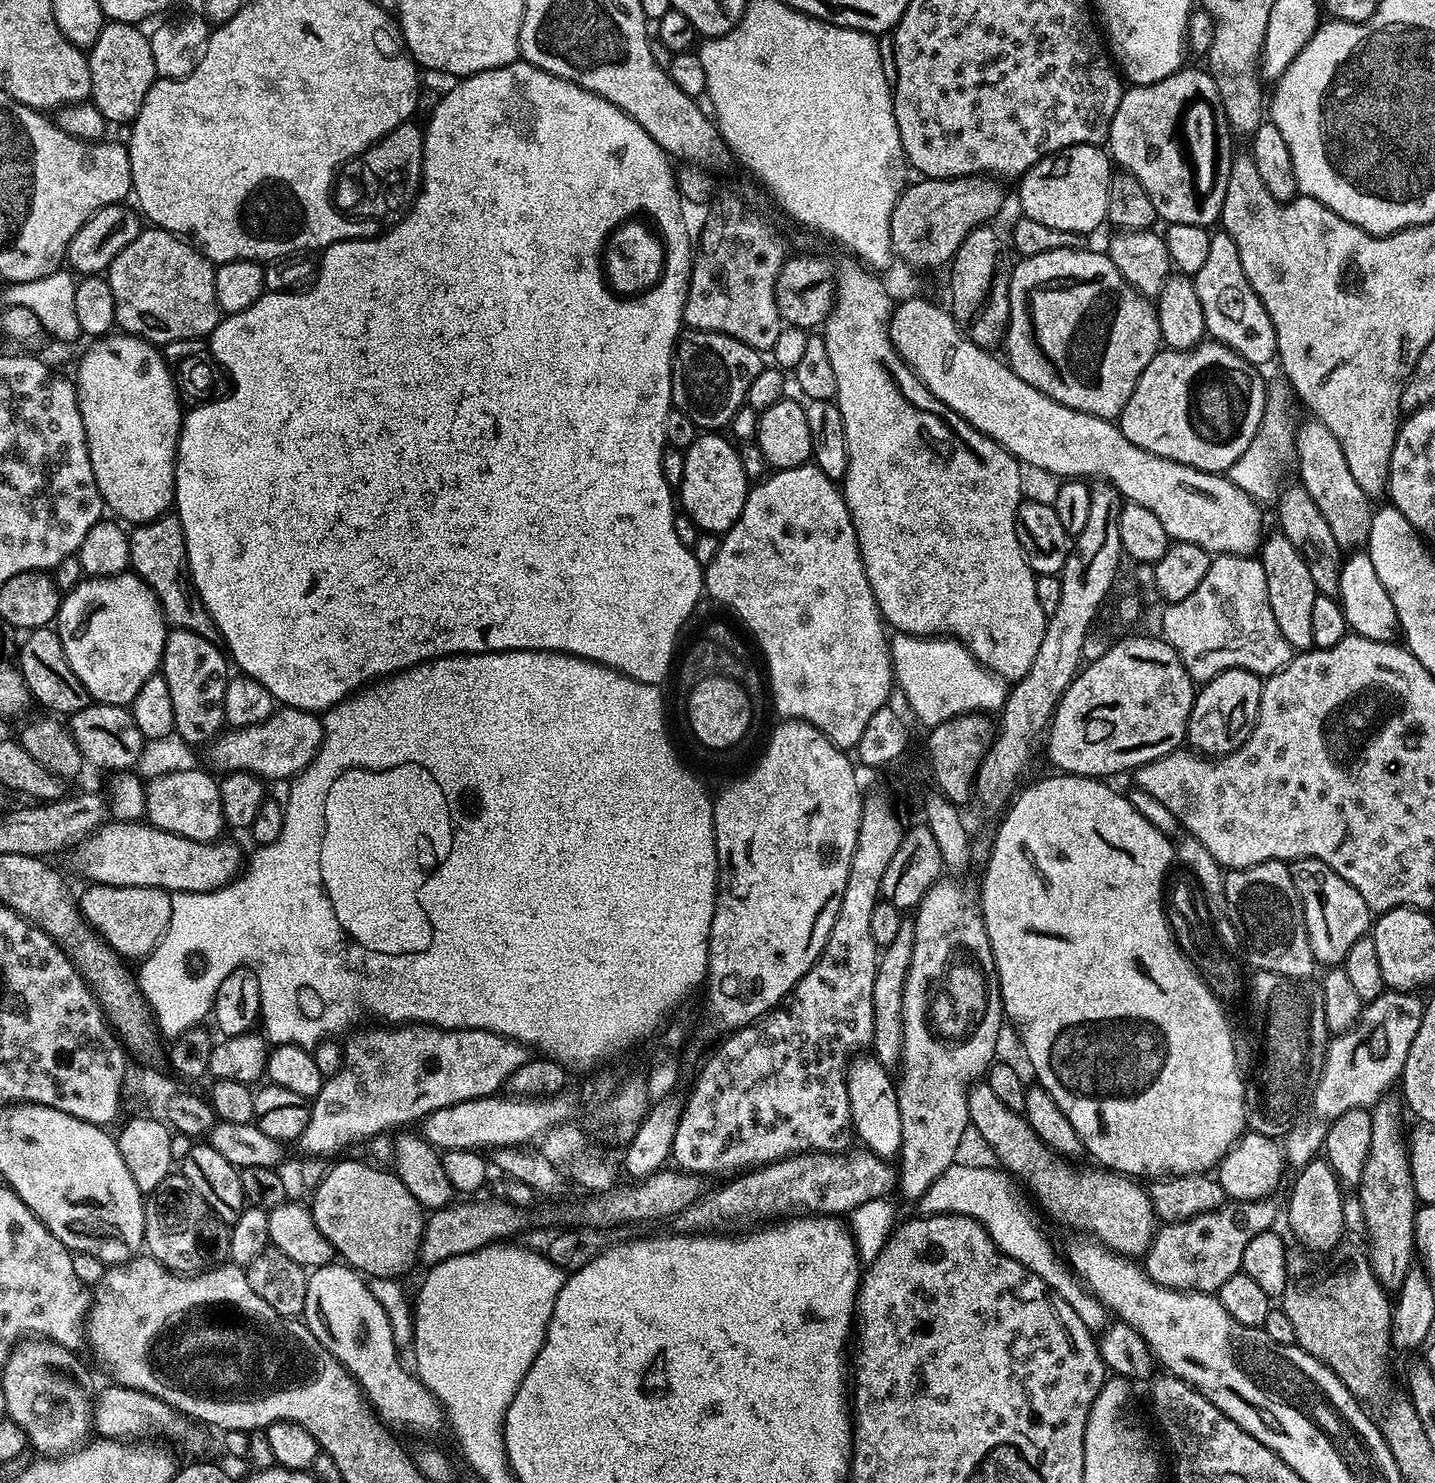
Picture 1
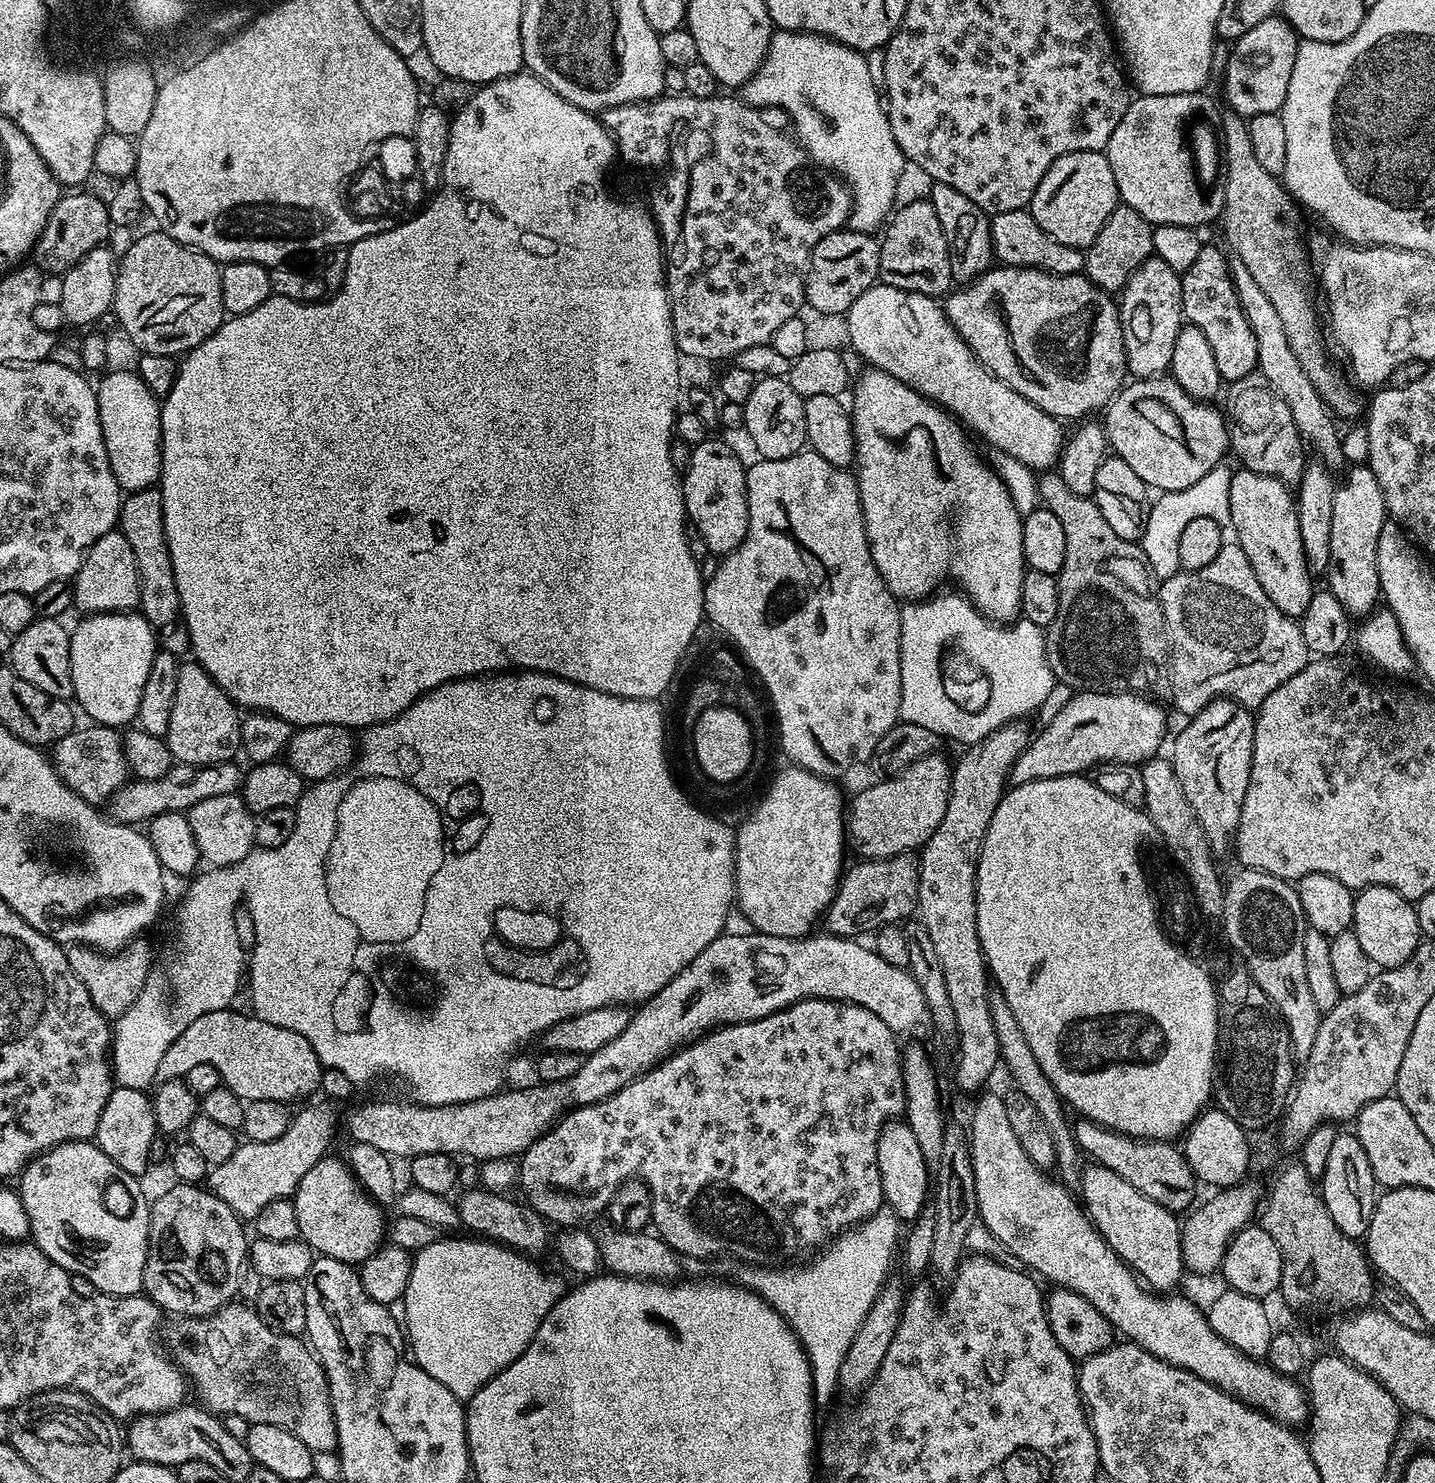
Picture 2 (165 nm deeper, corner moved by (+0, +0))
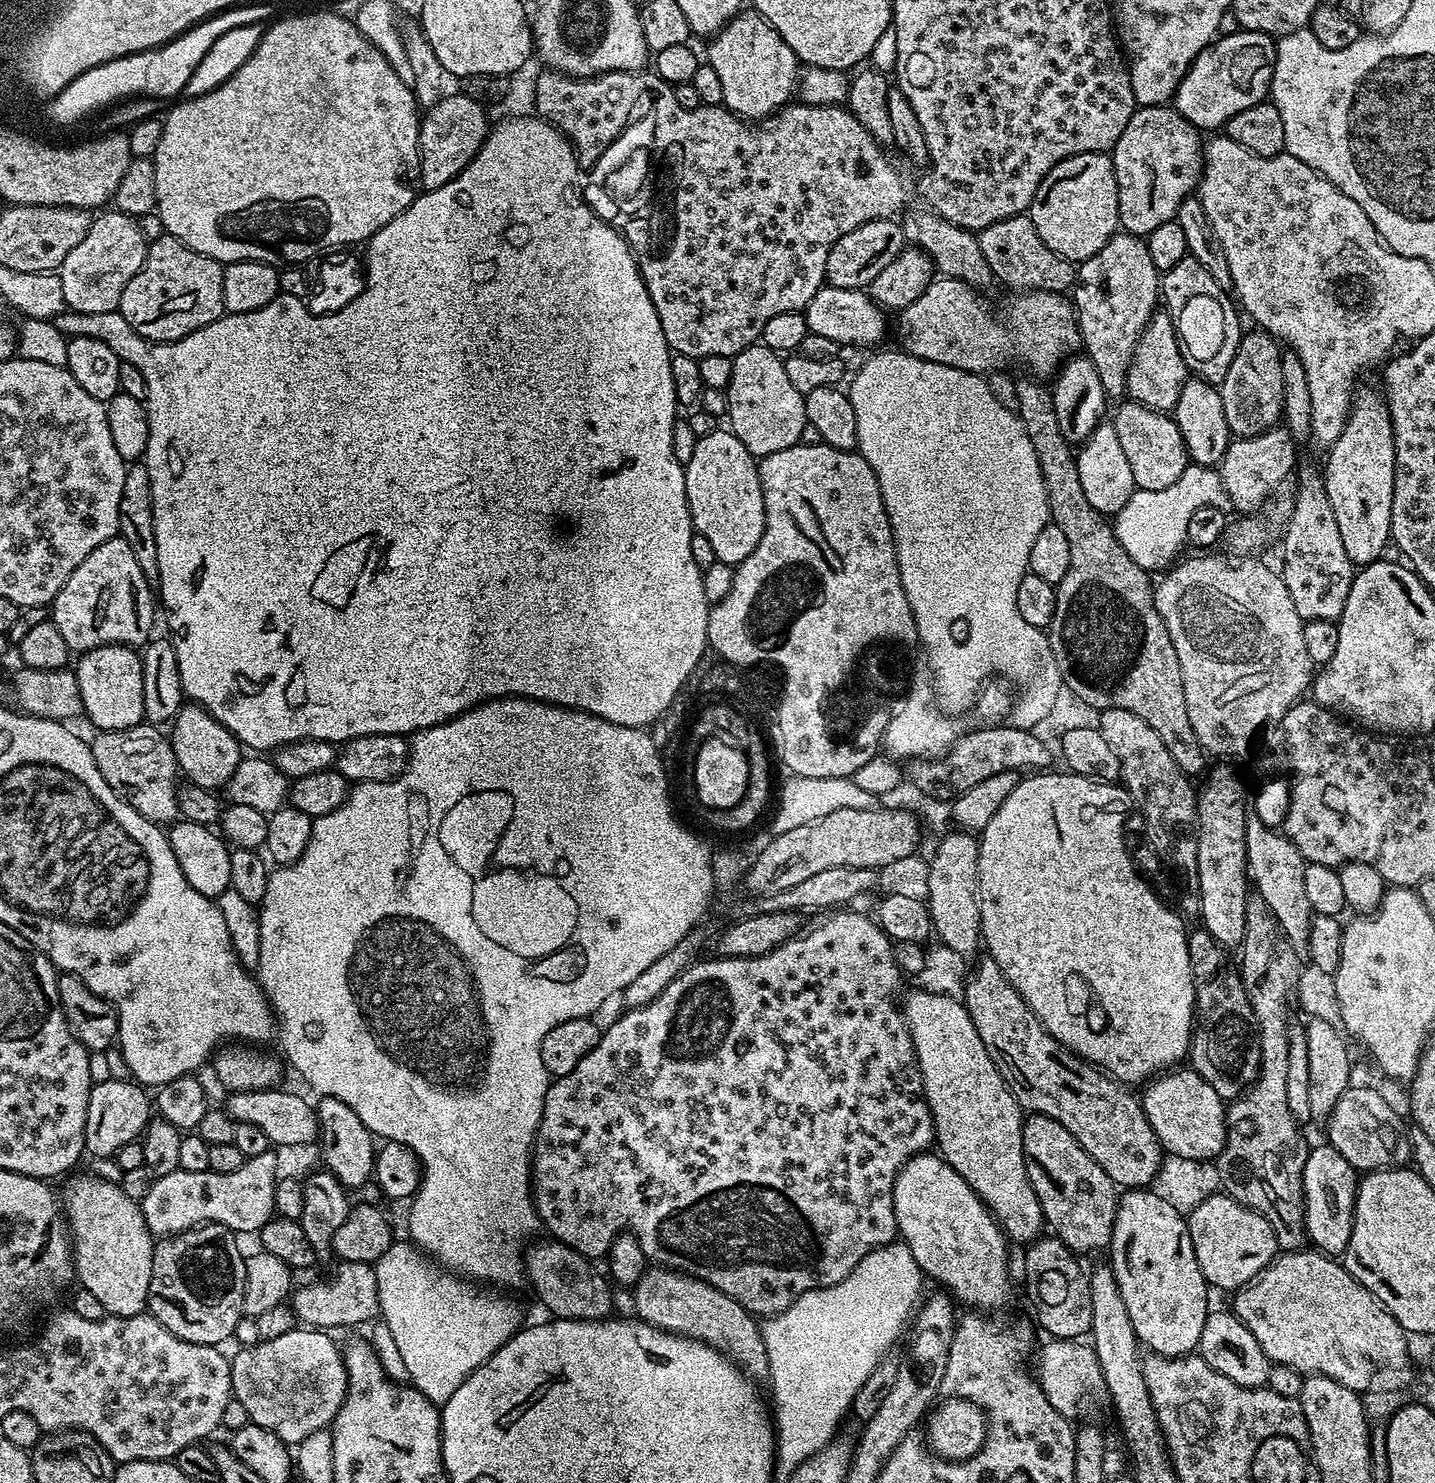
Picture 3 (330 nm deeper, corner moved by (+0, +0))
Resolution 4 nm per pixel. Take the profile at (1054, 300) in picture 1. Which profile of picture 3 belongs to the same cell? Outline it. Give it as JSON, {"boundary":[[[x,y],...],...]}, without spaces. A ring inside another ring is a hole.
{"boundary":[[[936,278],[910,306],[899,313],[903,351],[958,370],[989,374],[1011,364],[1033,368],[1035,375],[1048,378],[1082,348],[1080,321],[1073,301],[1059,292],[1012,294],[995,312],[977,289],[966,282]]]}

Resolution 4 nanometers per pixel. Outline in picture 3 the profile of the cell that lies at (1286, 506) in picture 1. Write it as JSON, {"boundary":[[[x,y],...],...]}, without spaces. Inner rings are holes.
{"boundary":[[[1263,330],[1256,332],[1245,331],[1240,337],[1240,348],[1236,352],[1234,362],[1226,374],[1224,383],[1219,385],[1222,394],[1222,406],[1226,406],[1226,420],[1230,426],[1233,437],[1243,438],[1257,436],[1268,432],[1281,423],[1284,415],[1284,378],[1282,376],[1281,345],[1275,336]]]}

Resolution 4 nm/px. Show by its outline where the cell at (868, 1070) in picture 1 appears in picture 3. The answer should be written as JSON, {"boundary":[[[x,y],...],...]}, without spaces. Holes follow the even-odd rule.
{"boundary":[[[921,1154],[918,1156],[912,1156],[903,1166],[900,1168],[900,1173],[896,1176],[894,1182],[894,1218],[896,1219],[896,1230],[899,1239],[910,1250],[910,1254],[914,1254],[914,1262],[918,1262],[921,1273],[929,1281],[937,1280],[941,1289],[947,1290],[952,1299],[964,1304],[965,1309],[968,1310],[996,1310],[992,1308],[1000,1308],[1008,1300],[1008,1295],[1012,1292],[1012,1284],[1008,1281],[1008,1247],[1010,1247],[1009,1241],[1004,1235],[1004,1231],[1001,1230],[999,1224],[989,1212],[985,1204],[980,1201],[980,1195],[978,1195],[971,1186],[966,1183],[955,1170],[944,1161],[944,1157],[939,1154]]]}

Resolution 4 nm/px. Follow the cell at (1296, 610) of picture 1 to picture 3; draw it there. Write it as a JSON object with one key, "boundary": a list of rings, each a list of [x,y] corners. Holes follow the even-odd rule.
{"boundary":[[[1284,426],[1271,428],[1268,432],[1257,436],[1233,439],[1226,450],[1224,459],[1218,465],[1220,479],[1224,482],[1224,490],[1228,494],[1231,507],[1233,509],[1236,507],[1240,514],[1259,513],[1260,507],[1275,494],[1276,487],[1291,474],[1292,467],[1296,464],[1296,451],[1298,451],[1298,445],[1287,427]]]}

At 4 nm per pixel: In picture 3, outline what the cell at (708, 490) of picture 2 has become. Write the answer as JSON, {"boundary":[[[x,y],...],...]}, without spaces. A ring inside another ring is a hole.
{"boundary":[[[717,430],[697,439],[694,455],[690,457],[690,462],[684,465],[684,481],[693,529],[700,532],[702,538],[709,540],[716,559],[733,566],[741,564],[756,549],[764,533],[764,495],[760,485],[757,457],[752,456],[750,450],[742,446],[742,442],[738,442],[733,432]]]}

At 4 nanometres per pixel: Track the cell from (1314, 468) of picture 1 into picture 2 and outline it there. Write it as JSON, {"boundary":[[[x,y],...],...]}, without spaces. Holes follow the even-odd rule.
{"boundary":[[[1228,260],[1228,275],[1232,278],[1232,289],[1242,306],[1242,314],[1246,314],[1246,322],[1250,322],[1250,330],[1258,342],[1257,369],[1266,378],[1266,382],[1290,406],[1290,415],[1294,417],[1294,426],[1298,426],[1300,439],[1307,442],[1317,457],[1329,466],[1340,464],[1344,460],[1344,452],[1340,449],[1340,436],[1332,425],[1333,413],[1327,404],[1314,390],[1314,382],[1306,378],[1306,370],[1302,370],[1302,362],[1298,362],[1294,350],[1290,350],[1290,342],[1286,338],[1286,329],[1282,326],[1282,318],[1278,318],[1278,310],[1266,298],[1262,286],[1254,282],[1250,270],[1246,270],[1241,260]]]}

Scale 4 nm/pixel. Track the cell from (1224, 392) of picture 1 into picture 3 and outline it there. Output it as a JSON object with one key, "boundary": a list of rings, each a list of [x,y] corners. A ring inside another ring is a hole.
{"boundary":[[[1127,402],[1116,412],[1114,423],[1118,430],[1118,438],[1122,441],[1122,448],[1126,450],[1126,458],[1130,458],[1130,470],[1134,470],[1134,482],[1139,490],[1166,490],[1166,486],[1174,486],[1178,478],[1188,469],[1190,457],[1188,447],[1180,433],[1175,419],[1169,413],[1156,412],[1144,404]]]}

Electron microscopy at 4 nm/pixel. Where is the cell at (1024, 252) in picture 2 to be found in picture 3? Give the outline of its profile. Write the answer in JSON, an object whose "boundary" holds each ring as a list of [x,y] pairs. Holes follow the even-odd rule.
{"boundary":[[[1021,214],[1005,220],[994,222],[990,226],[979,229],[982,254],[986,254],[986,262],[990,266],[993,277],[1001,280],[1008,290],[1020,292],[1059,292],[1067,293],[1076,282],[1076,268],[1073,261],[1062,258],[1038,238],[1038,230],[1034,230],[1031,215]]]}

